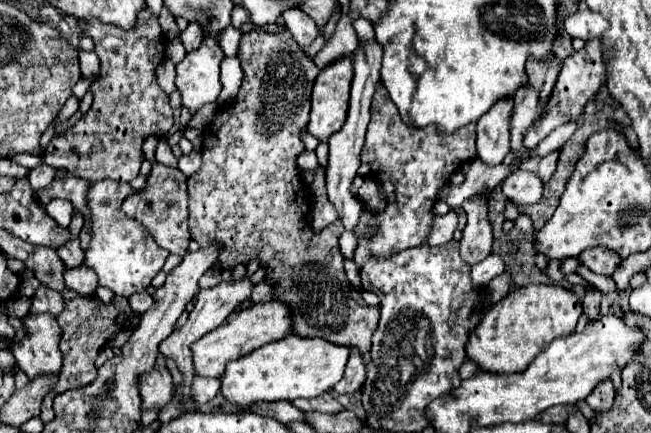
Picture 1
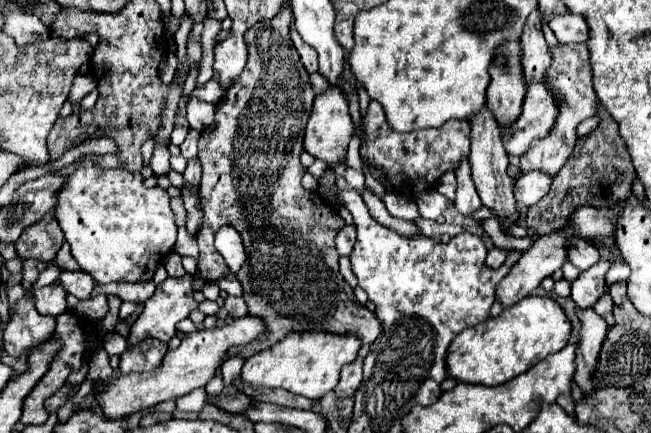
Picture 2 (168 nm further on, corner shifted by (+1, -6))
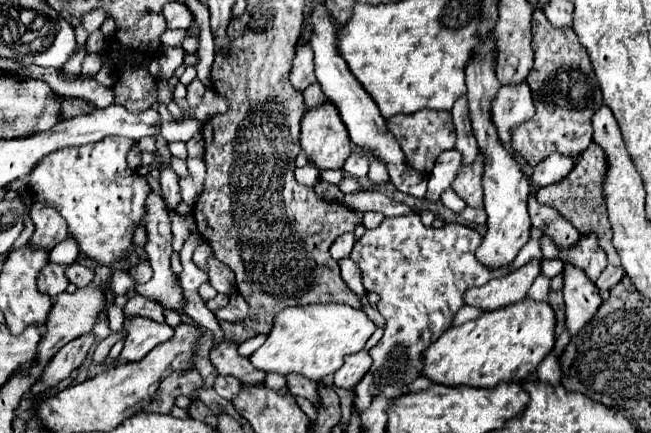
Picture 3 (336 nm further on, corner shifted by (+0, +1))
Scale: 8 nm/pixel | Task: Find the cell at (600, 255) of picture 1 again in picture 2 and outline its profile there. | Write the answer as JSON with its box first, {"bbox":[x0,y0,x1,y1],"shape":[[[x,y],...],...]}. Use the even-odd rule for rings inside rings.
{"bbox":[568,239,600,271],"shape":[[[574,239],[570,243],[568,257],[570,257],[570,263],[576,265],[580,271],[586,271],[600,261],[598,249],[594,249],[594,245],[590,245],[590,243],[584,243],[582,239]]]}

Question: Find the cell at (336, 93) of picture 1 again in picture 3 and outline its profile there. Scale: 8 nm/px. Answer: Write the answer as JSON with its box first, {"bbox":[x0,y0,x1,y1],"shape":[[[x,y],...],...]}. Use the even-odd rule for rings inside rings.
{"bbox":[301,102,351,170],"shape":[[[325,102],[305,112],[301,122],[301,148],[319,170],[341,170],[351,154],[349,134],[337,118],[337,110]]]}

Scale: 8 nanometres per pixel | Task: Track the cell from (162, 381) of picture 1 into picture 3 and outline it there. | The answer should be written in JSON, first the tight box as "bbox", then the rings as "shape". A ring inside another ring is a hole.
{"bbox":[119,316,173,362],"shape":[[[129,316],[125,318],[125,332],[127,338],[119,358],[127,362],[137,362],[145,354],[149,354],[157,344],[167,342],[167,338],[171,338],[173,334],[173,328],[165,322],[155,322],[151,318]]]}

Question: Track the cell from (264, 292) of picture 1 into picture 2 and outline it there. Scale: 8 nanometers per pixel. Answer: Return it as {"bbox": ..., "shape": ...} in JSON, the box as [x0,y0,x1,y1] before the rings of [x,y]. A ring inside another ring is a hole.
{"bbox":[224,297,248,319],"shape":[[[226,297],[226,303],[224,303],[224,309],[228,311],[228,315],[232,319],[236,317],[242,317],[248,313],[248,307],[246,307],[246,301],[242,297]]]}

